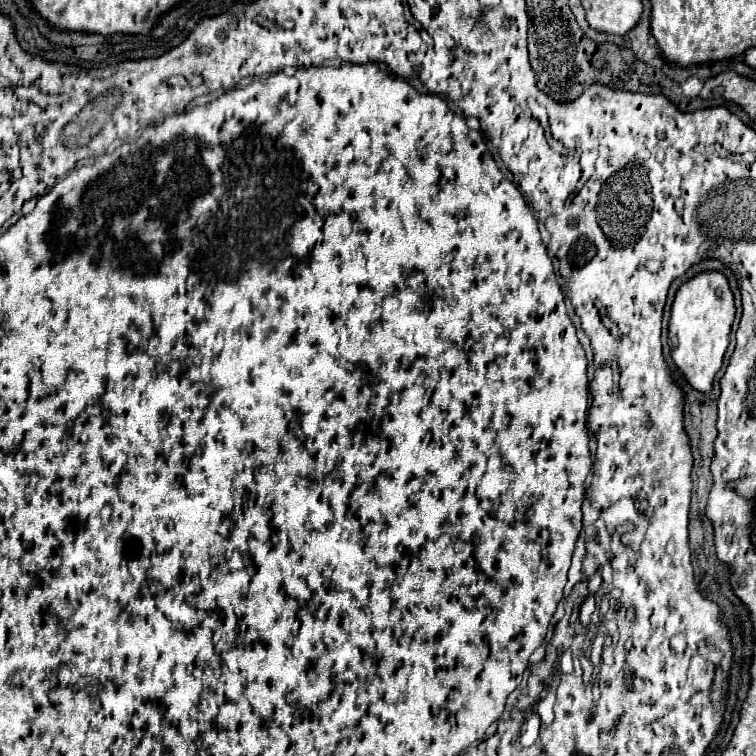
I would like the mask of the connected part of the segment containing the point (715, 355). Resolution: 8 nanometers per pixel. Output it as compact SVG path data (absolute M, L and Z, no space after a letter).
M718 271L700 273L684 283L672 303L672 315L668 325L668 341L674 365L680 369L682 377L700 393L712 389L714 375L724 363L724 353L728 349L728 335L734 321L734 297L726 277Z

